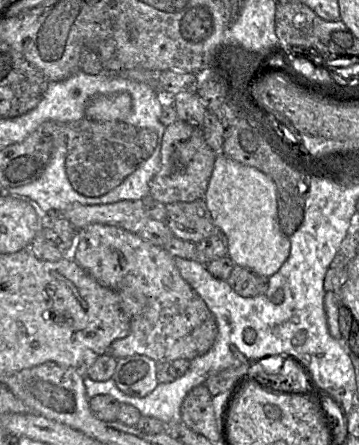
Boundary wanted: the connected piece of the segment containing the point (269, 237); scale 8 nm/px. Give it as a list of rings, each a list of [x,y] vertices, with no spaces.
[[[217,153],[213,172],[204,196],[216,230],[224,233],[228,240],[228,256],[235,265],[250,269],[258,276],[270,277],[275,274],[290,254],[290,238],[281,229],[277,187],[274,181],[260,170],[241,164],[226,155]]]

